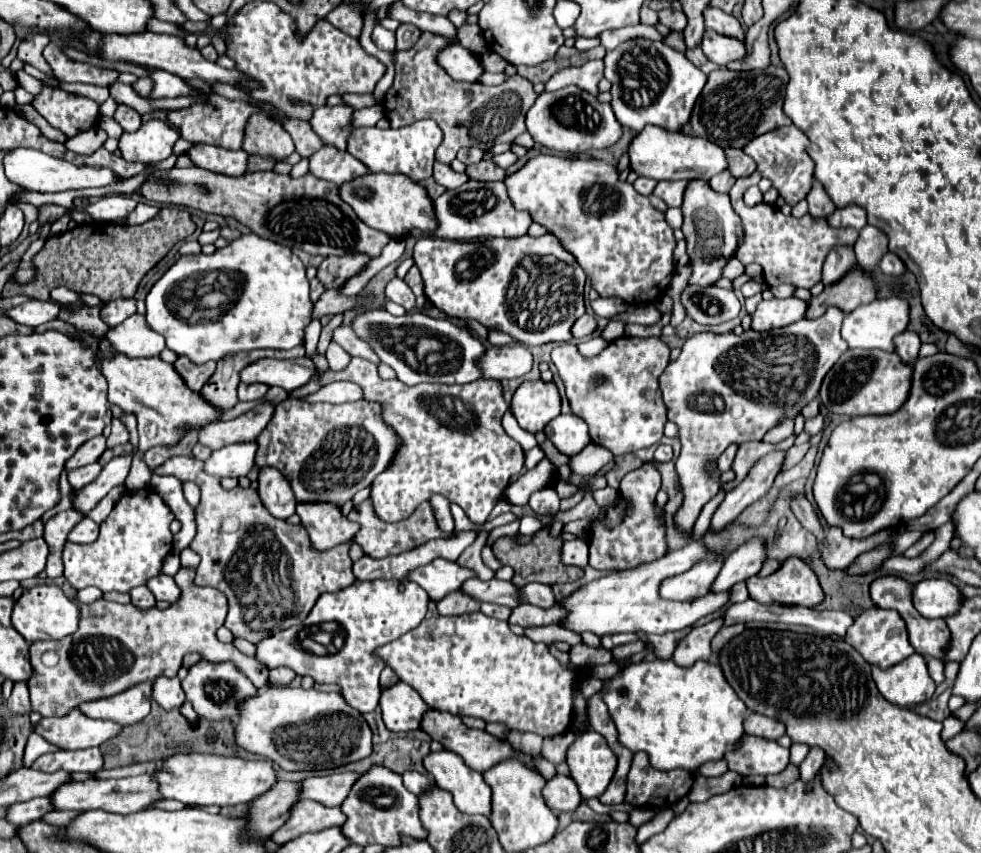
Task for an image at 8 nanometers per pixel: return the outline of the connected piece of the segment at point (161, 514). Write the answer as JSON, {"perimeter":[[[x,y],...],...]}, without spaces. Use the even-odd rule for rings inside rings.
{"perimeter":[[[153,489],[125,491],[109,517],[101,523],[101,533],[95,543],[63,547],[63,575],[71,587],[85,589],[89,585],[101,591],[127,593],[137,585],[145,585],[147,579],[161,573],[163,559],[173,547],[173,533],[169,529],[173,521],[171,509]]]}

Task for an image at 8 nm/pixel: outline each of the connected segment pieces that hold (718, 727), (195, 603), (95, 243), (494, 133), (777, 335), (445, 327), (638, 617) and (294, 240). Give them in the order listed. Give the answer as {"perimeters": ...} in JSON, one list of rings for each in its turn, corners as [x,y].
{"perimeters":[[[[671,659],[667,661],[641,661],[619,671],[613,679],[605,681],[607,707],[617,725],[619,741],[633,753],[645,751],[651,765],[659,771],[687,769],[697,771],[707,761],[723,759],[727,751],[737,749],[743,731],[743,719],[747,715],[745,703],[737,697],[733,687],[725,681],[719,665],[707,661],[697,661],[693,667],[683,669]]],[[[179,569],[175,579],[181,597],[167,609],[139,609],[133,603],[119,605],[105,599],[93,605],[75,601],[81,611],[77,633],[63,641],[37,641],[29,649],[33,667],[33,675],[27,681],[31,711],[41,713],[41,717],[63,717],[81,703],[117,695],[157,677],[175,677],[183,657],[193,651],[211,663],[233,661],[255,687],[265,687],[269,669],[259,665],[255,657],[241,653],[235,645],[225,645],[215,637],[227,615],[227,597],[219,589],[195,585],[195,569]]],[[[163,207],[159,215],[137,227],[107,221],[89,221],[77,225],[71,231],[49,237],[43,249],[33,257],[33,263],[37,265],[35,281],[17,285],[13,279],[9,279],[3,289],[3,297],[29,295],[33,299],[47,301],[49,291],[59,285],[79,293],[97,295],[105,303],[121,297],[133,297],[145,273],[155,267],[177,241],[187,239],[193,235],[193,231],[195,223],[191,221],[189,211],[177,207]]],[[[423,33],[415,47],[395,53],[395,81],[383,99],[385,117],[393,129],[411,125],[421,119],[433,119],[441,131],[443,141],[437,149],[437,161],[451,163],[461,147],[481,147],[489,151],[495,143],[511,143],[517,135],[525,133],[525,115],[537,99],[533,83],[521,75],[505,79],[497,87],[485,87],[479,83],[463,83],[447,77],[439,65],[435,65],[435,53],[449,41]]],[[[831,307],[819,319],[813,319],[813,321],[801,319],[793,325],[787,325],[783,329],[773,329],[767,333],[755,333],[753,329],[743,331],[741,335],[697,333],[685,341],[679,357],[671,361],[659,377],[659,389],[661,389],[663,403],[667,407],[667,419],[677,423],[679,439],[683,443],[681,455],[675,463],[679,481],[685,493],[683,505],[675,515],[677,527],[691,531],[703,505],[721,487],[717,475],[705,473],[705,465],[709,461],[715,461],[731,443],[761,441],[763,435],[771,427],[775,427],[783,417],[787,415],[795,417],[819,393],[823,377],[837,363],[837,359],[847,351],[847,347],[843,347],[841,321],[843,321],[843,311]]],[[[365,309],[353,321],[355,333],[359,337],[367,337],[371,345],[375,345],[375,353],[379,359],[395,369],[399,381],[407,385],[417,383],[473,383],[483,377],[481,369],[477,367],[479,357],[485,353],[485,345],[479,337],[469,331],[453,325],[451,321],[433,319],[423,313],[413,317],[393,317],[385,309]]],[[[693,541],[679,551],[671,551],[663,555],[657,561],[641,563],[627,571],[613,571],[601,579],[595,579],[589,585],[575,591],[565,601],[557,603],[569,611],[567,619],[563,621],[563,627],[573,629],[577,633],[593,631],[599,637],[615,635],[615,633],[637,633],[637,631],[645,631],[647,635],[651,633],[661,635],[667,631],[685,629],[695,621],[699,621],[701,617],[719,611],[725,603],[729,603],[731,597],[731,591],[709,593],[707,597],[697,597],[693,601],[667,601],[659,595],[659,585],[663,579],[675,577],[691,569],[691,565],[695,565],[701,559],[705,559],[705,547],[699,541]]],[[[199,167],[153,169],[141,183],[139,193],[147,201],[185,205],[221,217],[233,217],[263,239],[271,239],[291,249],[303,249],[309,255],[327,257],[363,251],[371,253],[371,257],[379,257],[381,249],[389,243],[387,233],[367,227],[353,209],[339,199],[337,185],[317,179],[311,173],[295,179],[275,171],[223,177]]]]}

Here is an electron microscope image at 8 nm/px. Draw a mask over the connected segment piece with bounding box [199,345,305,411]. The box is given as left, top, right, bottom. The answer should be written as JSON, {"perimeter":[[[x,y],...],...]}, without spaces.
{"perimeter":[[[299,345],[287,353],[283,351],[273,351],[273,349],[259,349],[259,351],[251,351],[251,353],[237,353],[235,357],[225,357],[223,361],[217,363],[215,373],[211,375],[211,379],[203,385],[203,389],[199,391],[203,395],[203,399],[207,403],[211,403],[213,407],[227,411],[231,407],[237,405],[237,385],[239,385],[239,373],[243,367],[255,363],[261,357],[273,357],[273,359],[295,359],[295,357],[303,357],[305,355],[305,347]]]}

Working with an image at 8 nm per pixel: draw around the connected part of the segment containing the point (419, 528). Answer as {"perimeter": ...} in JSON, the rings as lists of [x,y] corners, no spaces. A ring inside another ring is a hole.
{"perimeter":[[[363,501],[361,505],[355,505],[349,513],[349,521],[355,521],[361,525],[361,529],[355,533],[353,541],[361,545],[361,549],[365,551],[365,555],[369,557],[389,557],[389,555],[399,555],[399,553],[405,553],[405,551],[411,551],[413,547],[419,547],[431,539],[443,539],[447,533],[443,533],[439,527],[437,527],[437,521],[433,517],[433,511],[427,505],[419,505],[419,509],[407,519],[407,521],[401,521],[399,525],[387,525],[383,521],[379,521],[371,509],[371,501]]]}

